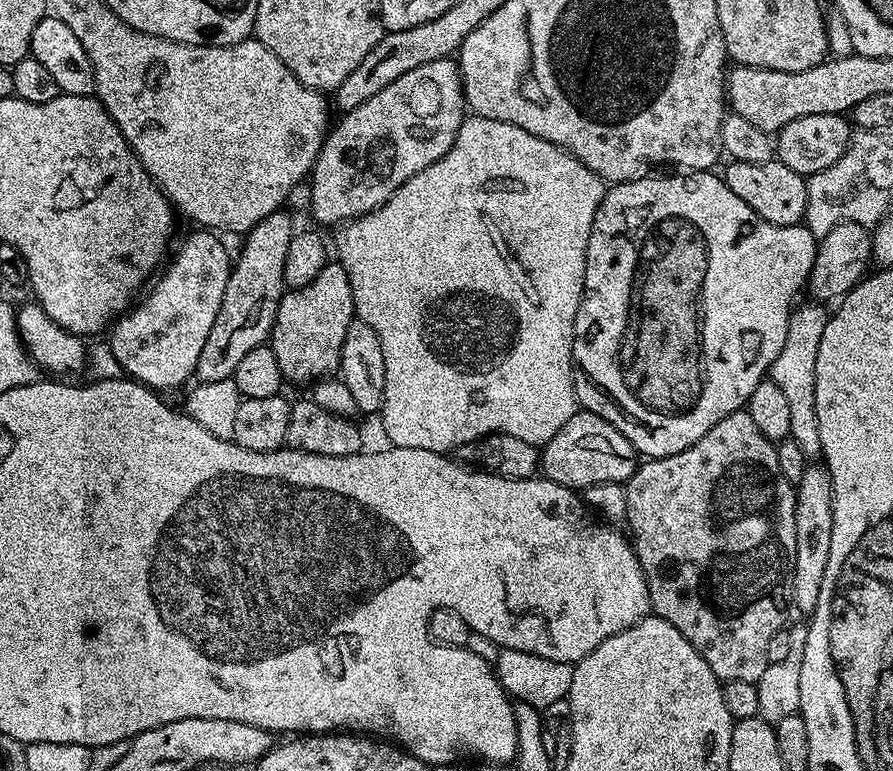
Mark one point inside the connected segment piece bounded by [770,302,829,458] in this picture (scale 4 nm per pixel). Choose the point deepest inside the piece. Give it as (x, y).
(793, 370)

